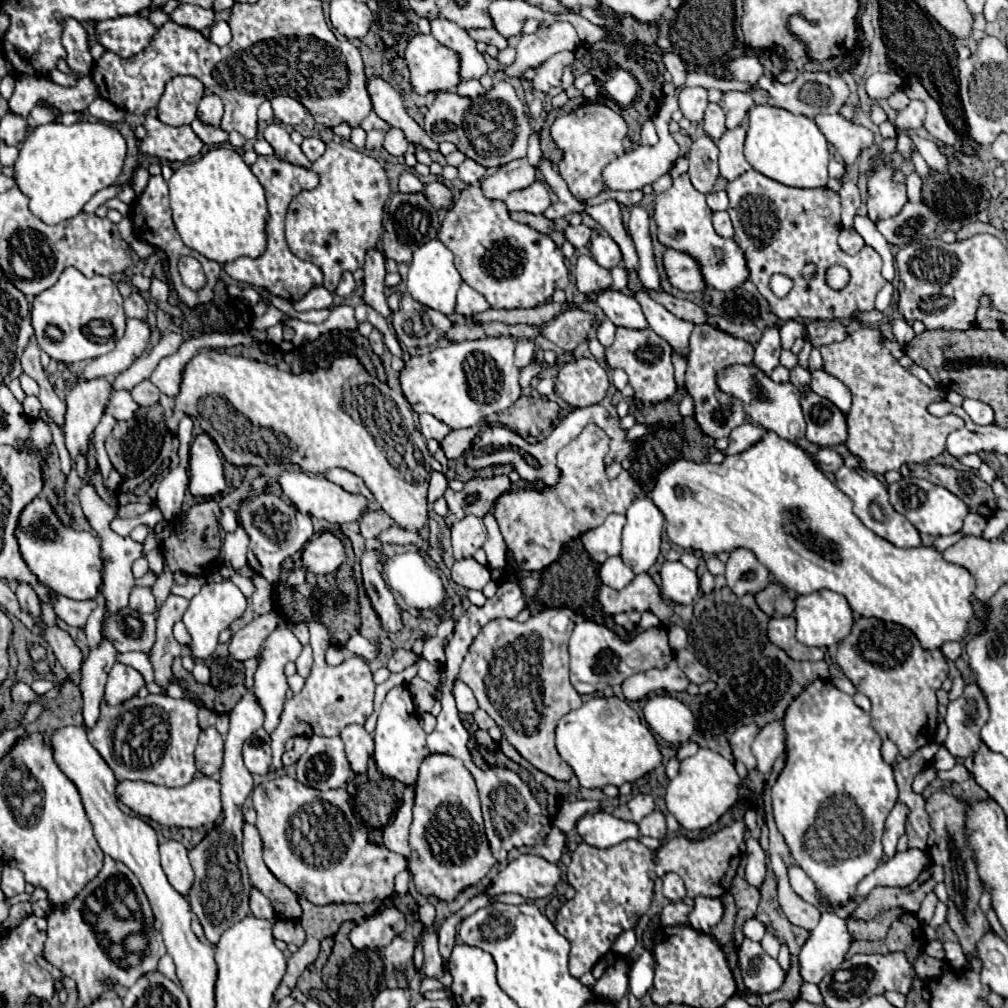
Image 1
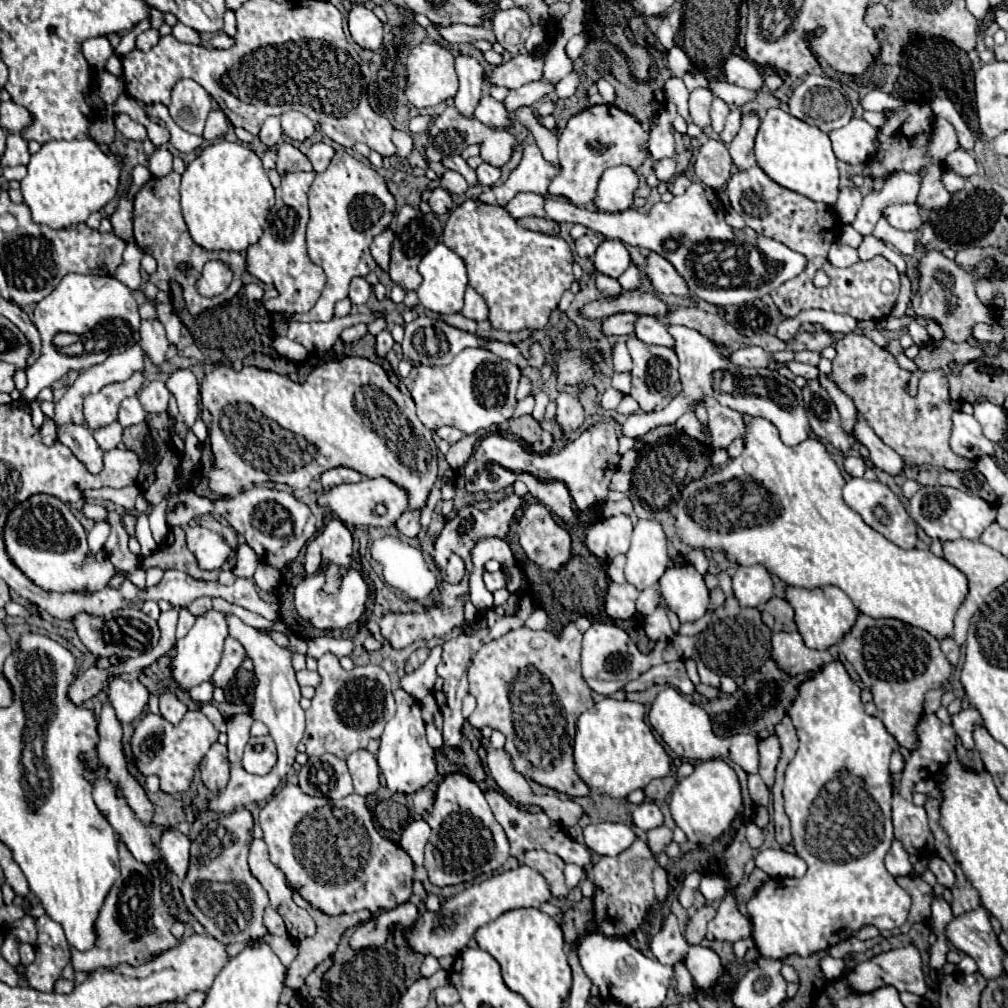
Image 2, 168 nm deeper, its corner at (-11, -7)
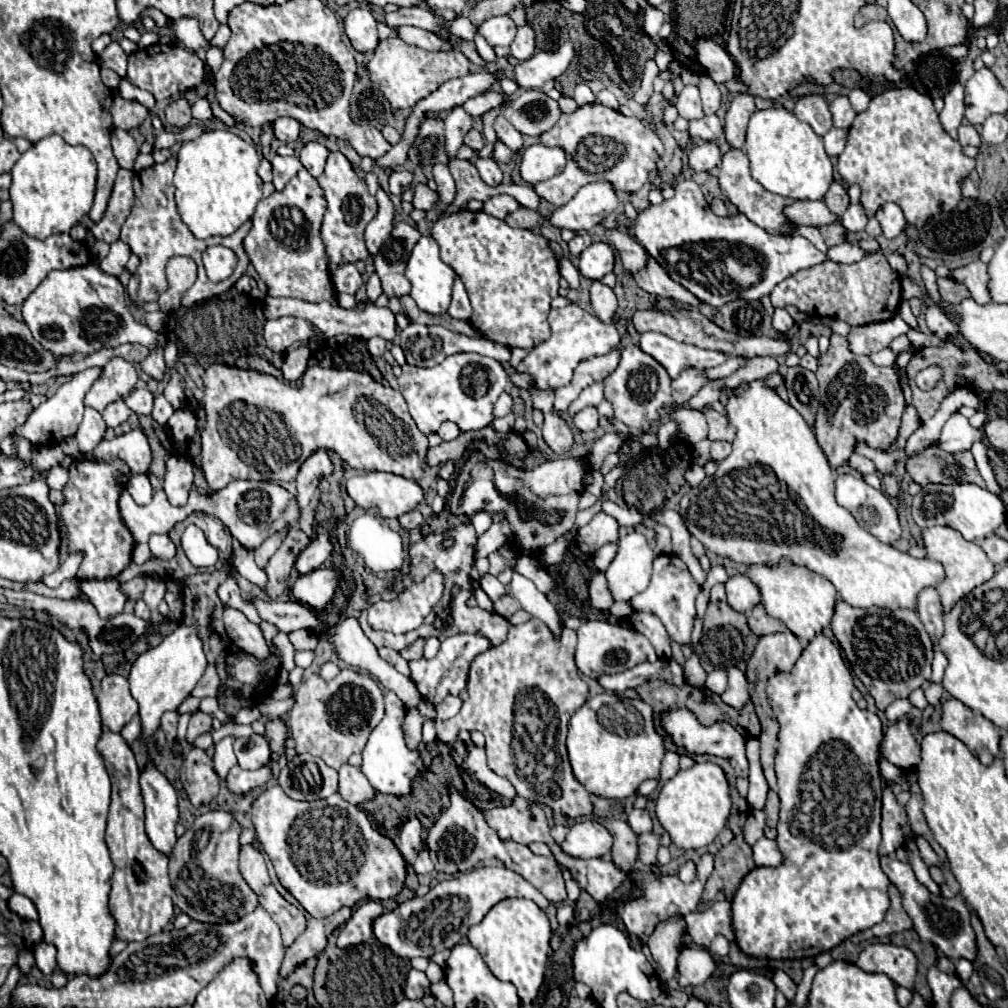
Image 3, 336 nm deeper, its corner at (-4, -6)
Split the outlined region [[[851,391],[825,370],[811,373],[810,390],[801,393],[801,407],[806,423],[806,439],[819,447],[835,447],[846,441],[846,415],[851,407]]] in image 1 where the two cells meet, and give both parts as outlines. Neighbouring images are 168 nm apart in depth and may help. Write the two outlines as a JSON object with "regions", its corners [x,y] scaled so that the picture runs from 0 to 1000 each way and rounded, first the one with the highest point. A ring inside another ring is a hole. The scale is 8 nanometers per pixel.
{"regions":[[[[813,366],[805,370],[804,387],[826,399],[838,412],[842,409],[845,400],[844,388],[818,367]]],[[[802,387],[795,390],[795,404],[803,438],[813,443],[838,439],[841,431],[839,412],[826,399]]]]}

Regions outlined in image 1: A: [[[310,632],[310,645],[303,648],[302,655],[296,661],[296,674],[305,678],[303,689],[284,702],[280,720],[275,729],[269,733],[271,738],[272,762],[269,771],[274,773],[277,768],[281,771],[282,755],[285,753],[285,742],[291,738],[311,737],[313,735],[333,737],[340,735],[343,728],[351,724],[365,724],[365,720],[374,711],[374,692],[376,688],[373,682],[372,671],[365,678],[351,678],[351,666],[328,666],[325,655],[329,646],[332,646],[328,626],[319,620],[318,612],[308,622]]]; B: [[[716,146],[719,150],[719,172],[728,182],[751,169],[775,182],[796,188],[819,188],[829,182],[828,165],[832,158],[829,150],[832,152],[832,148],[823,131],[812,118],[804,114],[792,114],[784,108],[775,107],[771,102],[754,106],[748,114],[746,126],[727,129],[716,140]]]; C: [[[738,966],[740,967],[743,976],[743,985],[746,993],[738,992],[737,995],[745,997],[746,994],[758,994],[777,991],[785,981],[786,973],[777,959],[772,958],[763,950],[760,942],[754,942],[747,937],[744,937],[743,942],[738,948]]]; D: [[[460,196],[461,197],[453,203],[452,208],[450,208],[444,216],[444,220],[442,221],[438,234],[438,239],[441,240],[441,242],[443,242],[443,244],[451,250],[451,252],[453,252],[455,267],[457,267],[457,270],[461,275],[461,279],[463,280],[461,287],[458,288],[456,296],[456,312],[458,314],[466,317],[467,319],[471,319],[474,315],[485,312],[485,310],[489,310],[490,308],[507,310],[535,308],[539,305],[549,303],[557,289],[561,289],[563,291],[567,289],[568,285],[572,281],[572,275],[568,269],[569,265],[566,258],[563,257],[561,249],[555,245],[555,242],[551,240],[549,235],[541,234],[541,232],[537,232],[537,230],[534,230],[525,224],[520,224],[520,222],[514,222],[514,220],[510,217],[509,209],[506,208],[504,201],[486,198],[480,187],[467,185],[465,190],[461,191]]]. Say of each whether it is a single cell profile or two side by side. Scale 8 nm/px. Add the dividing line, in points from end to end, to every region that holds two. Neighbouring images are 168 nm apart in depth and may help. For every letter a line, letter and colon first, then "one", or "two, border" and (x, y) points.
A: two, border (310, 645), (312, 662), (306, 679)
B: two, border (746, 126), (743, 154), (752, 168)
C: one
D: two, border (463, 282), (473, 287), (491, 307)

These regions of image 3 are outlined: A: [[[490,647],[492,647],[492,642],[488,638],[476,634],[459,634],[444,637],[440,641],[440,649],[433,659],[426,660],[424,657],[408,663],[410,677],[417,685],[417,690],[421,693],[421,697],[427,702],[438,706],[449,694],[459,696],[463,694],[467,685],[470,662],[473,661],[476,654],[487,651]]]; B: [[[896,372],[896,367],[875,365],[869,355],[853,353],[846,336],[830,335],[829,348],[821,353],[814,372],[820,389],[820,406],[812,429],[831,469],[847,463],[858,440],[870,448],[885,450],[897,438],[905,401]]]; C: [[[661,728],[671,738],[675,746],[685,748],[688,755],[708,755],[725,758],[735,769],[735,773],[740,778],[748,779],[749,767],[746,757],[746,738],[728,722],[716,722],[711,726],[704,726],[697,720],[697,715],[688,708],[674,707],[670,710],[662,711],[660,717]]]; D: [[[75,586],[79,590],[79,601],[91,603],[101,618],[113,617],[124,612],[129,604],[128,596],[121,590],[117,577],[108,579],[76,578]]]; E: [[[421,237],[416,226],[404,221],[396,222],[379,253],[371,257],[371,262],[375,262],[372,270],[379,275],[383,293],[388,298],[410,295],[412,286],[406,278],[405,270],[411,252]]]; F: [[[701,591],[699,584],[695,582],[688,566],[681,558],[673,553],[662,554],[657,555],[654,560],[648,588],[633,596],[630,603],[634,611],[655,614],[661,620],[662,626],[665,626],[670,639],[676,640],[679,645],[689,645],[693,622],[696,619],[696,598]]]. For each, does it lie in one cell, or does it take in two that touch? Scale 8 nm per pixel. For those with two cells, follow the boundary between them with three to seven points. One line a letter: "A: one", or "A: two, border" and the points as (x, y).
A: one
B: one
C: one
D: one
E: one
F: one

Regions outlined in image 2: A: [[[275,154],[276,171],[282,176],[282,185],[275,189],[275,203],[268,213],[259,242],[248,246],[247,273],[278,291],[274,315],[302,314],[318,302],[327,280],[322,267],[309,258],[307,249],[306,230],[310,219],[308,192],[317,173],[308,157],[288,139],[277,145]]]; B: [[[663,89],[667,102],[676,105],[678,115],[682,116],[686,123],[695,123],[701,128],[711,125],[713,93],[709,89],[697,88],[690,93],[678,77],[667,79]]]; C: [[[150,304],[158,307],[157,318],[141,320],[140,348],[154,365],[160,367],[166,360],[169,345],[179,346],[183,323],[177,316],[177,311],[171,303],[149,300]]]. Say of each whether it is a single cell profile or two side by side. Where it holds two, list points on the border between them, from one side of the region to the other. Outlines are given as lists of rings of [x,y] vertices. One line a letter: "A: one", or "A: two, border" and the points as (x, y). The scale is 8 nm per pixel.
A: two, border (312, 170), (290, 171), (282, 177)
B: two, border (689, 92), (687, 110), (692, 122)
C: two, border (157, 317), (157, 320), (164, 327), (169, 344)

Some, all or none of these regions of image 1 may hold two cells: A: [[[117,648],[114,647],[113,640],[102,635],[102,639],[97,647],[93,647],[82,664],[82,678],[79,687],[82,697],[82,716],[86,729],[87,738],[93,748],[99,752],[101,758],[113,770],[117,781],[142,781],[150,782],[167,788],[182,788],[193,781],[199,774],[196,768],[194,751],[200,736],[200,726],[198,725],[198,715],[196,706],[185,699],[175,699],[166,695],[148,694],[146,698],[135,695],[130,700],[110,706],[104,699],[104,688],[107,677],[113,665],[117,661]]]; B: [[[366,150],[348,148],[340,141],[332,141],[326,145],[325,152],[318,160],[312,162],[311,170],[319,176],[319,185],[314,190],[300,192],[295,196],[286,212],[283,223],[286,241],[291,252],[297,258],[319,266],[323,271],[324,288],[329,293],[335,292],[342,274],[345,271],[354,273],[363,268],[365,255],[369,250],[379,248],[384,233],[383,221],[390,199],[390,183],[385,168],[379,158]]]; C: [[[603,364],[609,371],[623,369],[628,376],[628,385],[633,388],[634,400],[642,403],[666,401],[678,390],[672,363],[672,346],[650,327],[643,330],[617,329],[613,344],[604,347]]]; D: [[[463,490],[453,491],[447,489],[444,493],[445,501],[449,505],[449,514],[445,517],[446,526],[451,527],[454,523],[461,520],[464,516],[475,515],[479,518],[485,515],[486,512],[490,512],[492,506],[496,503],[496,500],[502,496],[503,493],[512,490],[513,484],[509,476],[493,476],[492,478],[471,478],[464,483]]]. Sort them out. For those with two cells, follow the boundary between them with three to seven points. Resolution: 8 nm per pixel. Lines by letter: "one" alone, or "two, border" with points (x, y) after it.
A: two, border (104, 699), (99, 704), (99, 715), (96, 722), (92, 726), (85, 728)
B: one
C: one
D: one

